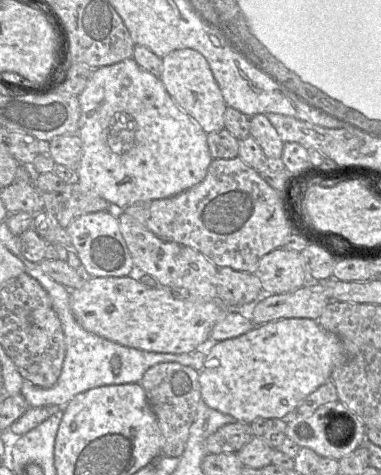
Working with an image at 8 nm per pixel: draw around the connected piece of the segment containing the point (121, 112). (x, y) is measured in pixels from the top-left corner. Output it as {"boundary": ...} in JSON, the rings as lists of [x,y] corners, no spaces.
{"boundary":[[[133,58],[94,70],[78,99],[82,158],[74,180],[107,200],[115,207],[115,212],[124,212],[124,208],[136,202],[174,196],[205,178],[213,159],[207,142],[208,133],[179,108],[160,78],[143,70]]]}

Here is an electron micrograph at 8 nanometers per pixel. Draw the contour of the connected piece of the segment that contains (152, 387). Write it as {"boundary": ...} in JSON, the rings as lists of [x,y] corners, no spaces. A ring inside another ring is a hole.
{"boundary":[[[161,362],[146,370],[140,384],[157,416],[164,436],[162,455],[180,458],[185,450],[190,427],[195,420],[198,403],[201,400],[199,372],[191,366],[177,362]]]}

